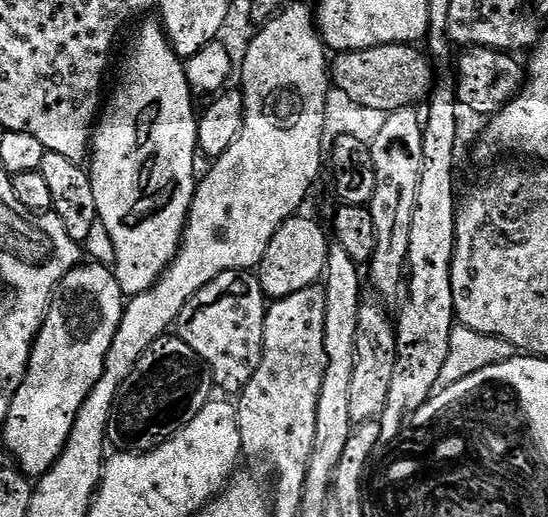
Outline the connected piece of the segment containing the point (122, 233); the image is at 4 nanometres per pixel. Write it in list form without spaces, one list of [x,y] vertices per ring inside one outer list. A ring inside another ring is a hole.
[[[157,21],[143,24],[129,47],[121,84],[114,89],[113,100],[104,104],[93,128],[91,162],[87,167],[95,189],[98,220],[106,227],[114,245],[115,263],[111,270],[117,277],[122,296],[150,291],[181,248],[181,236],[185,234],[185,223],[198,185],[195,175],[193,179],[193,154],[196,156],[199,151],[199,115],[193,112],[193,99],[195,93],[189,88],[184,62],[173,52],[165,28]]]

